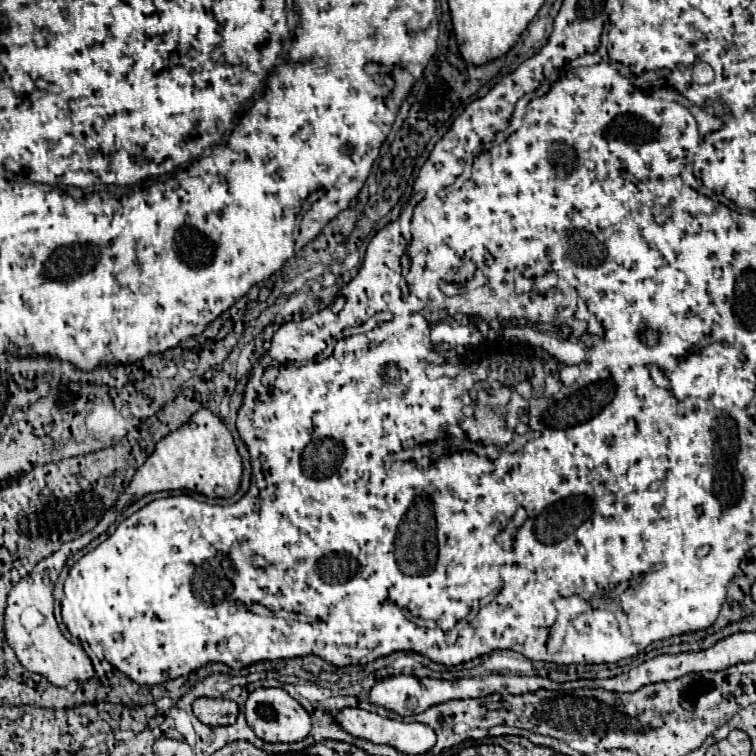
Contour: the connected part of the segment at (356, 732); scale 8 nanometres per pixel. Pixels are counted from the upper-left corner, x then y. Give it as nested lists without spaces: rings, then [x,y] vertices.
[[[348,707],[348,709],[342,709],[338,715],[336,715],[336,721],[342,729],[346,729],[350,735],[354,737],[362,737],[362,739],[370,739],[372,743],[386,743],[386,745],[392,745],[396,747],[398,751],[404,751],[404,753],[410,753],[410,755],[420,755],[420,753],[426,753],[430,751],[434,745],[436,745],[436,733],[432,727],[424,725],[424,723],[406,723],[406,721],[394,721],[394,719],[386,719],[386,717],[380,717],[378,713],[370,713],[370,711],[364,711],[360,707]]]

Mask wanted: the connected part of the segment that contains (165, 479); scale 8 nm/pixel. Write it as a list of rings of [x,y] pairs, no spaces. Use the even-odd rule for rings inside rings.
[[[200,409],[186,425],[156,445],[156,451],[136,471],[130,487],[124,491],[124,497],[142,497],[148,493],[172,489],[188,489],[212,499],[232,497],[240,487],[242,471],[242,457],[236,449],[232,433],[218,415],[214,415],[210,409]]]

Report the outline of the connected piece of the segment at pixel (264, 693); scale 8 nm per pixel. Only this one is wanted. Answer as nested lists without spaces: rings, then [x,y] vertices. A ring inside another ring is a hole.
[[[256,689],[246,699],[246,721],[252,731],[270,743],[292,743],[304,739],[312,729],[310,713],[284,689]]]

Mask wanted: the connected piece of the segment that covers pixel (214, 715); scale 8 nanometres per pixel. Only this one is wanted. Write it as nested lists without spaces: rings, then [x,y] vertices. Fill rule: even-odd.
[[[200,697],[192,703],[194,715],[210,727],[218,727],[218,725],[230,725],[236,721],[238,715],[238,705],[226,697]]]

